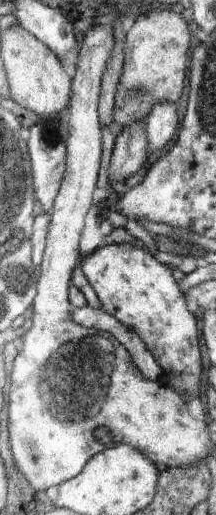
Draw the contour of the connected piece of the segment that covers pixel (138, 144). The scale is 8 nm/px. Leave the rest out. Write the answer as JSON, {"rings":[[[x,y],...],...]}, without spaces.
{"rings":[[[143,123],[124,127],[116,137],[108,169],[111,185],[135,175],[148,158],[148,139]]]}

